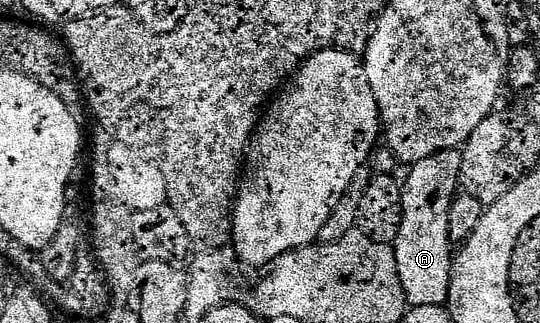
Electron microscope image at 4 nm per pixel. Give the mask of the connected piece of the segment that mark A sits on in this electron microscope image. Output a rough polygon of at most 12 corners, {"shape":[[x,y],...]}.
{"shape":[[459,149],[411,163],[394,243],[409,307],[448,305]]}

